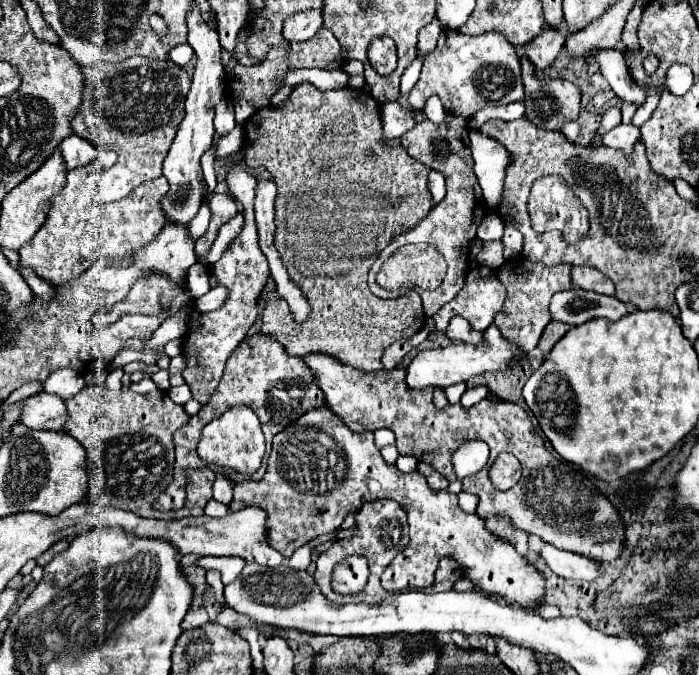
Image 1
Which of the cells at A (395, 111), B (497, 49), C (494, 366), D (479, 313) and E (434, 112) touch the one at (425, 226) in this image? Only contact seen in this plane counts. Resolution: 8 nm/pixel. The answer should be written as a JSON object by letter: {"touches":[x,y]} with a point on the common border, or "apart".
{"A":{"touches":[408,130]},"B":{"touches":[458,114]},"C":"apart","D":{"touches":[456,294]},"E":{"touches":[438,124]}}

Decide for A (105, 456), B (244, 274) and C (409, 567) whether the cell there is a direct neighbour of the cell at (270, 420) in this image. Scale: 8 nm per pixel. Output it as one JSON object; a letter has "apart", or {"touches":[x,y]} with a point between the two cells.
{"A":{"touches":[174,464]},"B":{"touches":[223,371]},"C":{"touches":[272,442]}}

